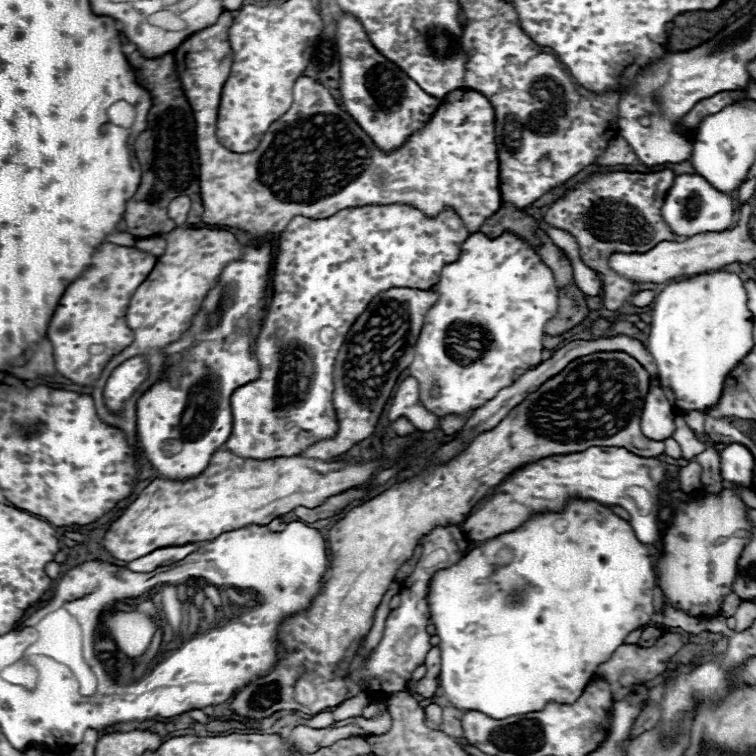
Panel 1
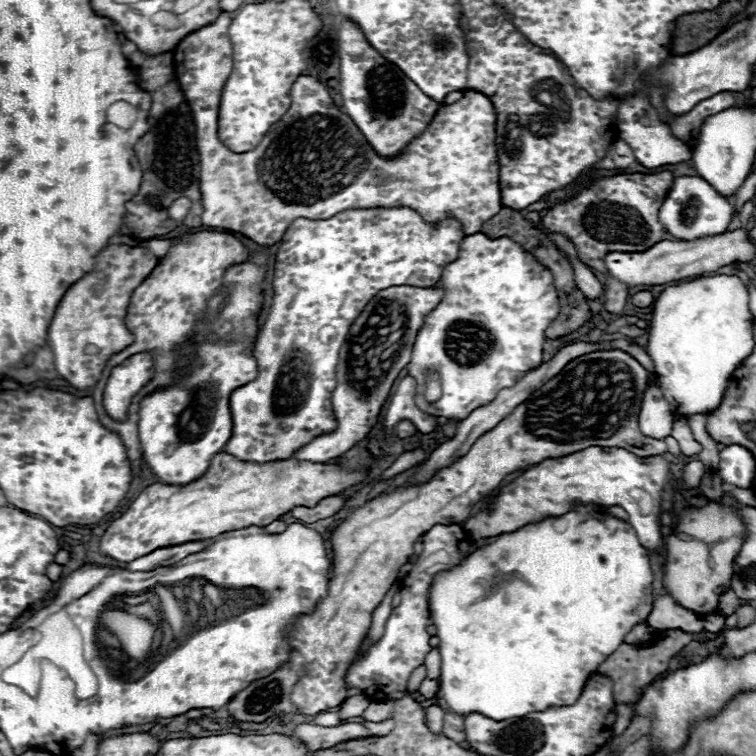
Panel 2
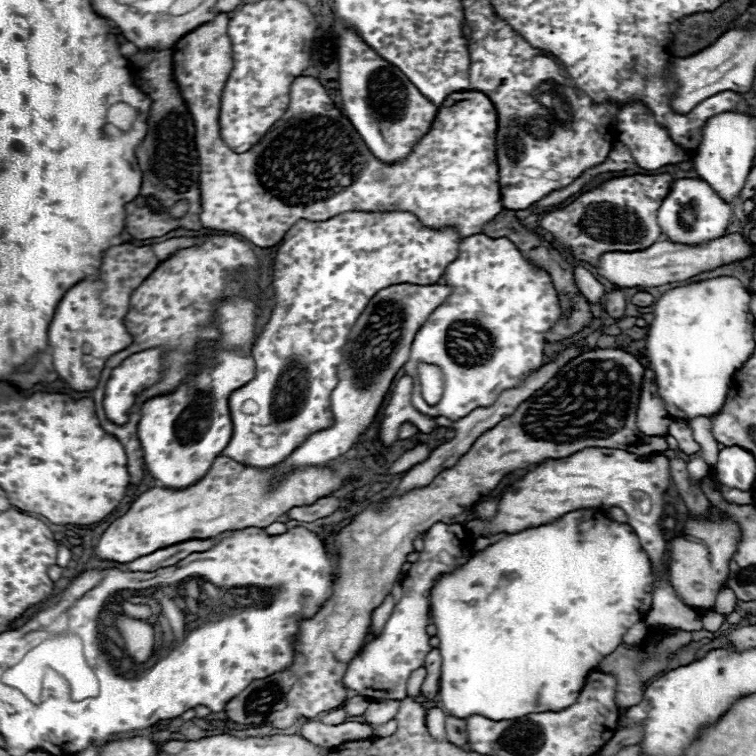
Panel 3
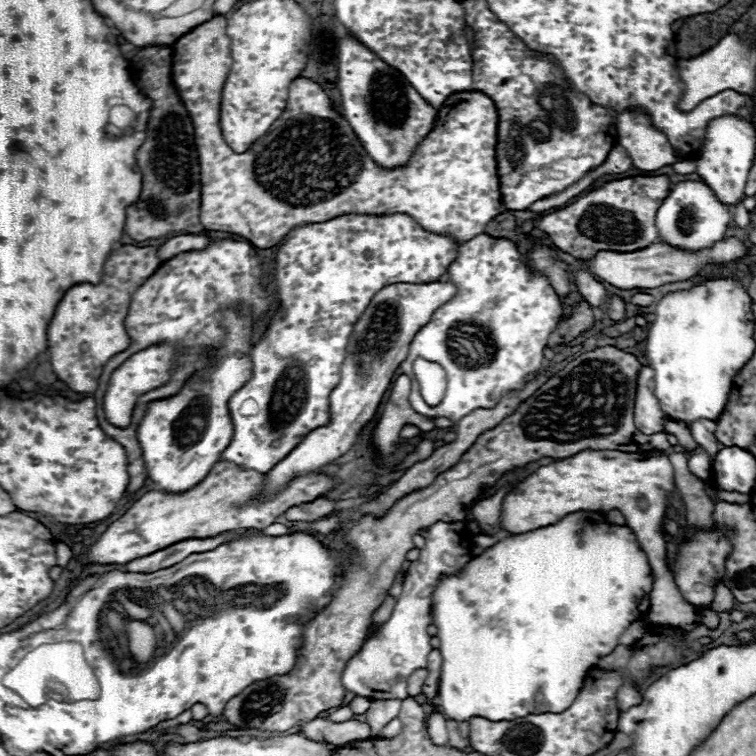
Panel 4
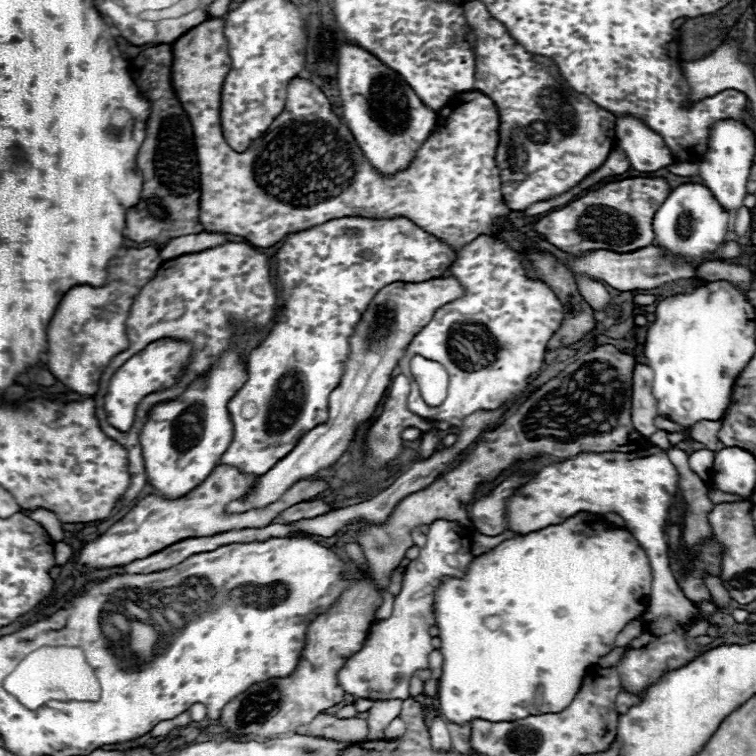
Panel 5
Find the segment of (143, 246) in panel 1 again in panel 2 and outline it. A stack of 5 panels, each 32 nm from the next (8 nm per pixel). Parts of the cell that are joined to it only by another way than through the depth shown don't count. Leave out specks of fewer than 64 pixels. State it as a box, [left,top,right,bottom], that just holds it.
[140,240,172,258]

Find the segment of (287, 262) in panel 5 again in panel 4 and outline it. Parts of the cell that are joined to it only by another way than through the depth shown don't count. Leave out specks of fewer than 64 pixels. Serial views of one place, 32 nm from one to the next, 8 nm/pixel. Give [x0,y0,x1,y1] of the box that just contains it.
[222,214,458,474]

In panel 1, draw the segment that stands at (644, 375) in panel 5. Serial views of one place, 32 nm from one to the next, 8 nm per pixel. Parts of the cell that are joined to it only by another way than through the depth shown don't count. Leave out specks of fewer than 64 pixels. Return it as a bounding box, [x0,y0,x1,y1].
[640,382,676,440]

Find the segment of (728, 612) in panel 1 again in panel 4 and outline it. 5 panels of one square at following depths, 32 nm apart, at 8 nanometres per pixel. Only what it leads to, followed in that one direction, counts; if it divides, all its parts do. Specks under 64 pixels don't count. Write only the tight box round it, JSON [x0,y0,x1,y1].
[712,582,736,612]

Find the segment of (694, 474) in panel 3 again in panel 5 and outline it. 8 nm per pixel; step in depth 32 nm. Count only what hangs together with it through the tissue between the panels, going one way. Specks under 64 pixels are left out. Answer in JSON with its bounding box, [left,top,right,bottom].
[690,448,714,482]

